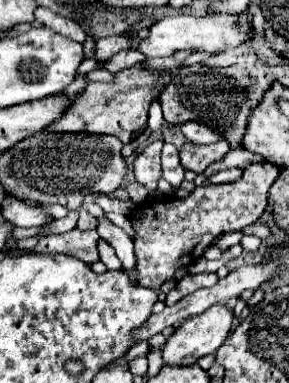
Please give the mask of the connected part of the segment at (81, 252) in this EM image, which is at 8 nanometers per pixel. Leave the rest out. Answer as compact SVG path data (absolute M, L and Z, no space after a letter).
M71 230L65 234L55 234L55 236L45 236L39 240L39 244L31 250L31 252L43 252L43 254L69 254L75 256L79 260L83 260L85 264L93 264L99 260L99 252L97 252L97 240L99 234L97 230Z

